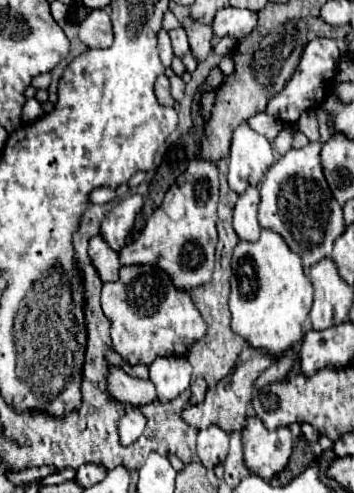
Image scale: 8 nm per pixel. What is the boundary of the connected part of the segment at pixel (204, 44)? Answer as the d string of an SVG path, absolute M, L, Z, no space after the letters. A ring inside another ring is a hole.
M185 17L181 21L181 27L187 31L189 47L191 47L193 57L197 61L203 61L211 53L211 39L213 39L211 25L205 25L205 23L201 23L193 17Z

